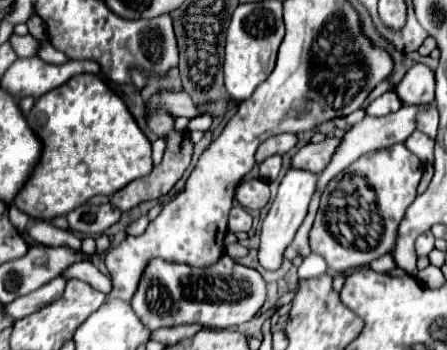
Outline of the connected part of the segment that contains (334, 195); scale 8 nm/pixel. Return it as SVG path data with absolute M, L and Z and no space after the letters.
M393 144L391 148L363 154L339 172L323 190L323 200L309 232L311 252L323 256L331 272L347 272L355 266L367 266L375 258L391 252L397 226L409 204L415 200L421 176L423 164L405 148L405 144Z

